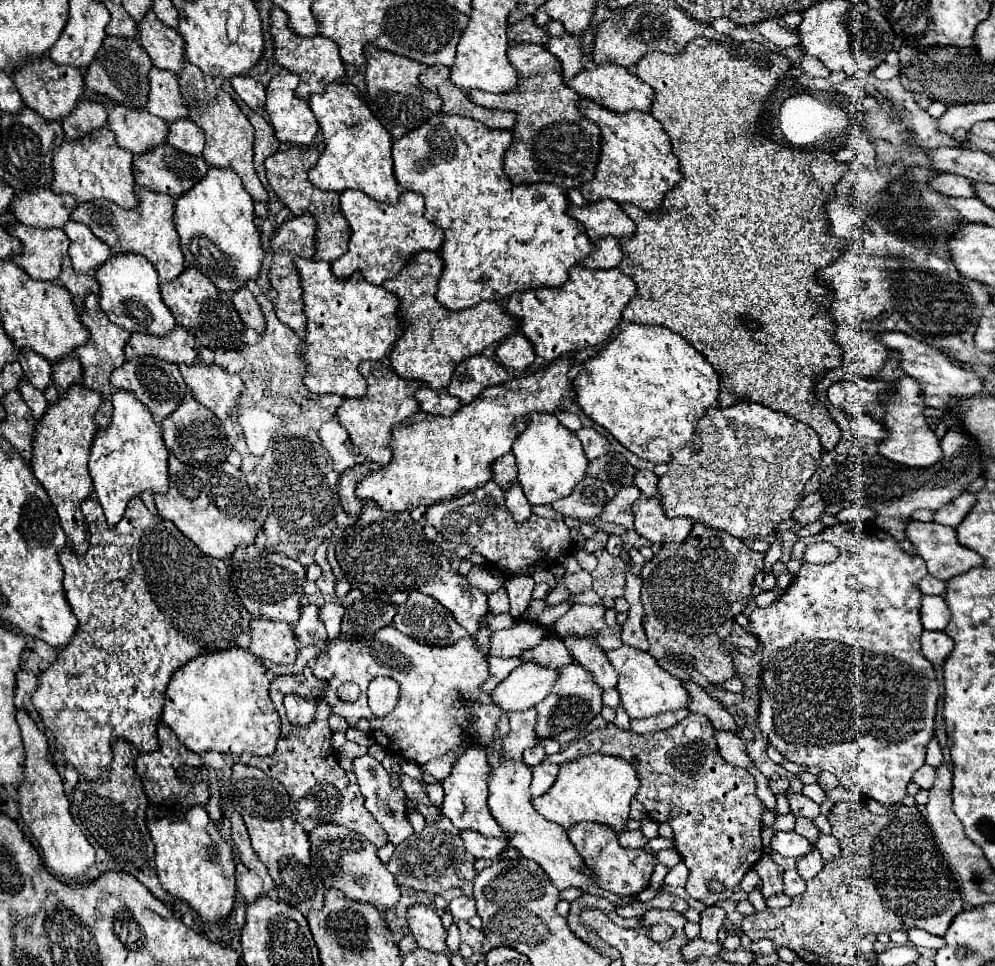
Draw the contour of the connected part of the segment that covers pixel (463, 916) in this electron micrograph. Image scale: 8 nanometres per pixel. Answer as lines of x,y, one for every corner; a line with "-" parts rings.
457,897
449,903
449,909
453,913
455,919
461,919
461,921
469,921
477,911
475,911
475,899
469,899
469,897

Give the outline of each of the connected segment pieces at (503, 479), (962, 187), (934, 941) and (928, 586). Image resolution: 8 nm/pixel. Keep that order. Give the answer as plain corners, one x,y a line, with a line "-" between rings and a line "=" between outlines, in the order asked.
509,453
509,455
503,455
501,459
497,459
493,463
493,481
499,483
503,489
511,487
511,483
517,479
517,463
515,463
515,455
=
937,175
935,179
931,179
933,189
949,195
949,197
973,197
975,195
975,187
973,187
973,179
961,177
961,175
=
909,929
909,931
907,931
907,935
909,935
909,941
911,941
915,947
941,949
941,947
945,945
945,939
943,939
943,937
929,935
927,931
921,931
921,929
=
927,575
927,577
921,581
921,591
927,593
927,595
943,595
943,593
945,593
945,587
947,587
945,581
933,579
931,575

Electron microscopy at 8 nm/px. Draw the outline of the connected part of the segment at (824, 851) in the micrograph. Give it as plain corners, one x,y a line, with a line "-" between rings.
821,833
821,859
823,859
823,865
827,865
829,861
837,859
839,853
841,853
839,841
837,841
833,835

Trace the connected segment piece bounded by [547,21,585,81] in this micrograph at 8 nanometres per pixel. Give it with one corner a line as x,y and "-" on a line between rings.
561,21
547,23
547,29
551,33
551,39
547,43
547,49
559,57
563,65
563,79
571,81
579,71
583,71
583,51
581,51
581,41
573,37
571,33
565,31

